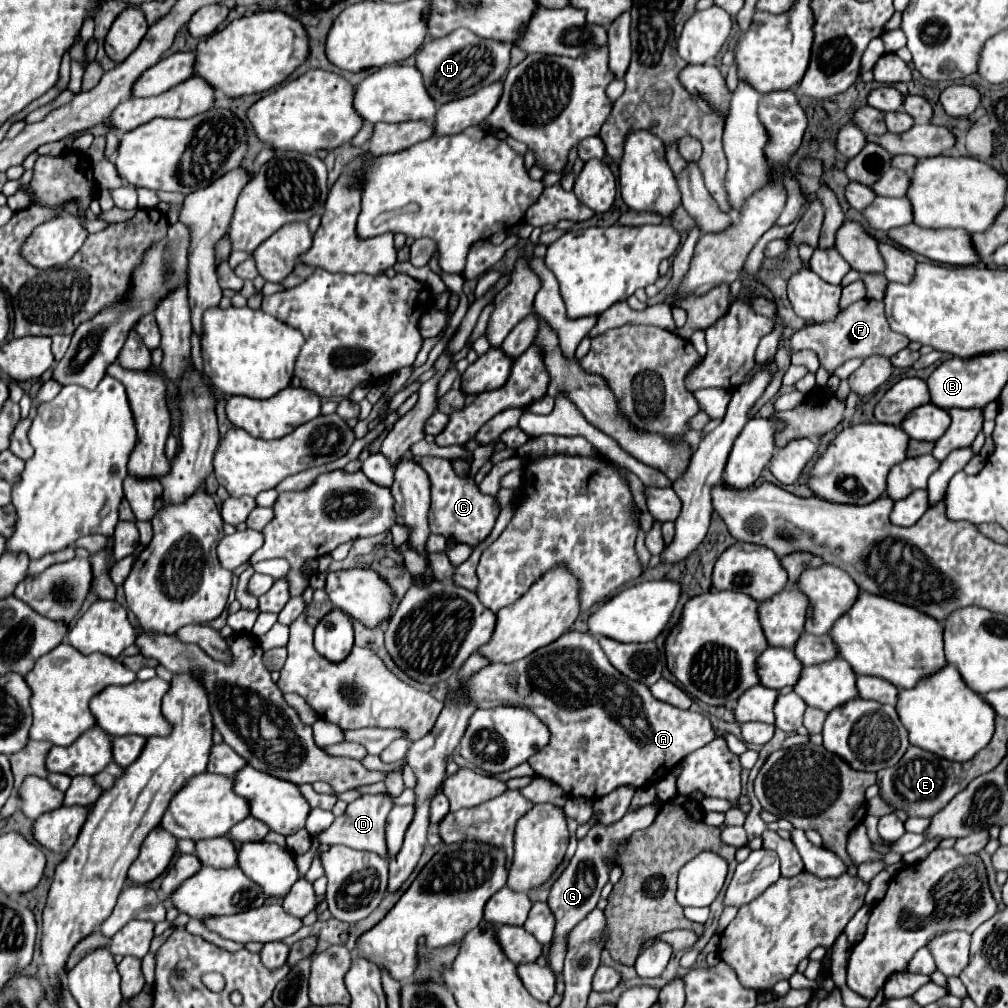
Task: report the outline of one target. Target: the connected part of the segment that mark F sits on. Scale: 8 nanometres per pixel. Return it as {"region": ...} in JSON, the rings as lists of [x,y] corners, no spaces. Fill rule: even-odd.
{"region":[[[858,300],[854,304],[850,304],[848,308],[844,308],[840,312],[840,316],[836,320],[832,320],[832,324],[820,324],[820,326],[810,326],[810,328],[802,328],[800,332],[796,332],[790,340],[790,348],[792,352],[798,350],[814,350],[818,354],[820,366],[826,368],[826,372],[832,376],[834,370],[838,366],[842,366],[844,362],[852,360],[852,358],[870,358],[870,356],[884,356],[890,358],[896,352],[904,350],[908,346],[908,338],[902,334],[896,334],[888,328],[888,322],[884,320],[884,304],[878,300]]]}

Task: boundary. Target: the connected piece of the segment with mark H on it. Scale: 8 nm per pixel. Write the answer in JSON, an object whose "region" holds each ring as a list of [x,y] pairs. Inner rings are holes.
{"region":[[[460,28],[444,38],[430,40],[416,56],[416,68],[424,74],[428,94],[436,104],[446,104],[456,98],[466,98],[500,80],[510,66],[510,44],[478,38],[476,34]]]}

